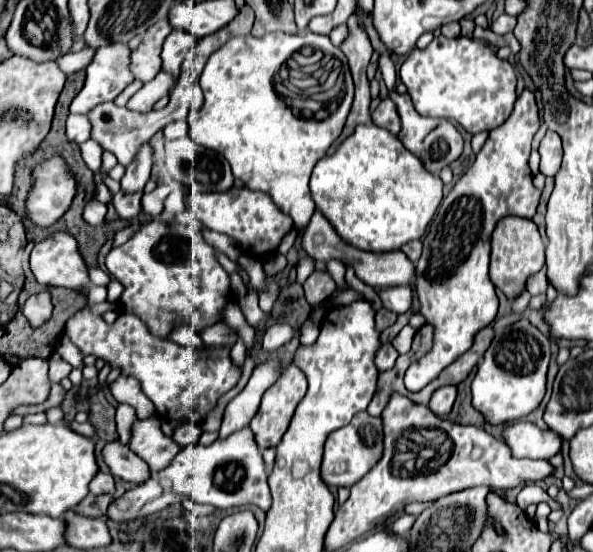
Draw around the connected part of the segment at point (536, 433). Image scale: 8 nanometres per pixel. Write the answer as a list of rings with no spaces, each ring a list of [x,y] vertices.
[[[518,421],[506,427],[504,441],[512,449],[514,457],[528,459],[550,459],[562,453],[564,439],[554,431],[542,431],[534,423]]]

